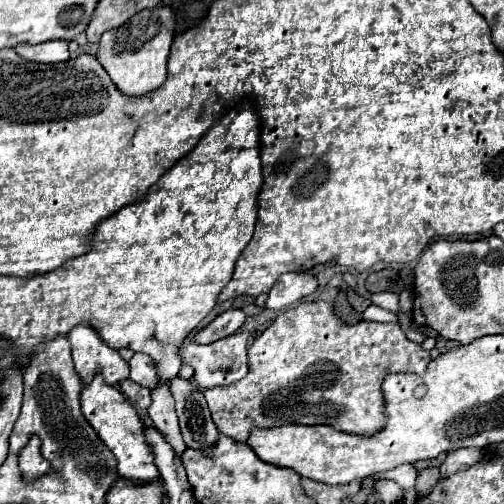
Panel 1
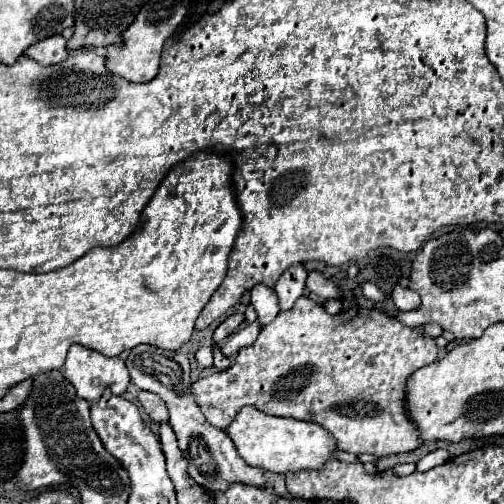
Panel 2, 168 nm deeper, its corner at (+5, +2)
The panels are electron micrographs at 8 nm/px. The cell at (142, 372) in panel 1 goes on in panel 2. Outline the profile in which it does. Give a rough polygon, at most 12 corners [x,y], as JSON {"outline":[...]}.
{"outline":[[136,346],[132,382],[168,410],[188,474],[208,490],[274,488],[284,476],[250,468],[206,422],[182,352]]}

